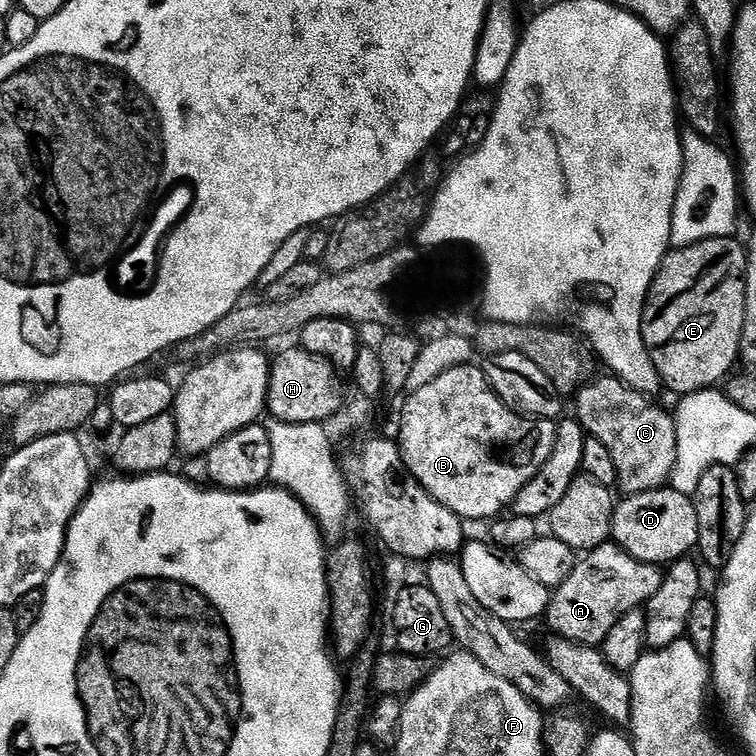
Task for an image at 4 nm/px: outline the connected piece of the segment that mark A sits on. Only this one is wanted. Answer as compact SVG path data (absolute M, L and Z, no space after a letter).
M613 542L598 546L577 559L570 578L551 593L546 613L549 633L570 642L603 645L606 634L614 630L622 614L644 608L663 585L664 572L657 565L636 560Z

